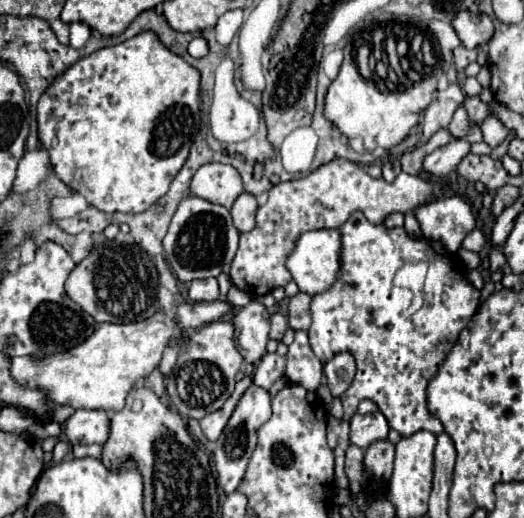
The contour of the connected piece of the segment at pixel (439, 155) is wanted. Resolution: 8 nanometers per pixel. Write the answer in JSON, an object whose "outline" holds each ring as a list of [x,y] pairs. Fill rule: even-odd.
{"outline":[[[452,139],[444,147],[436,149],[424,159],[424,171],[444,177],[456,169],[456,165],[470,153],[470,143],[464,139]]]}

